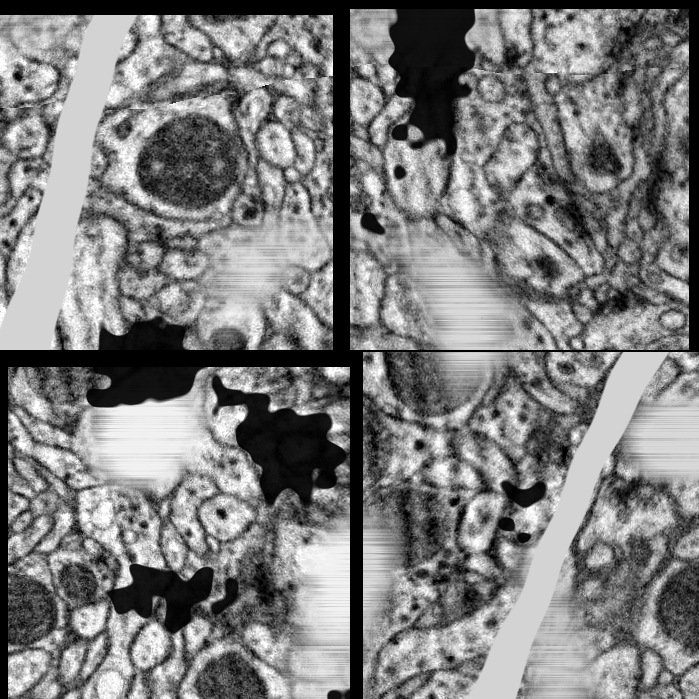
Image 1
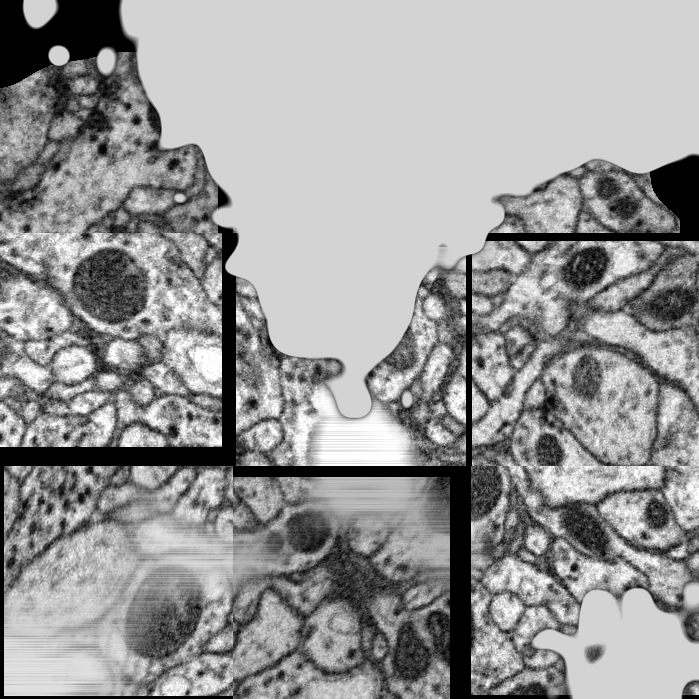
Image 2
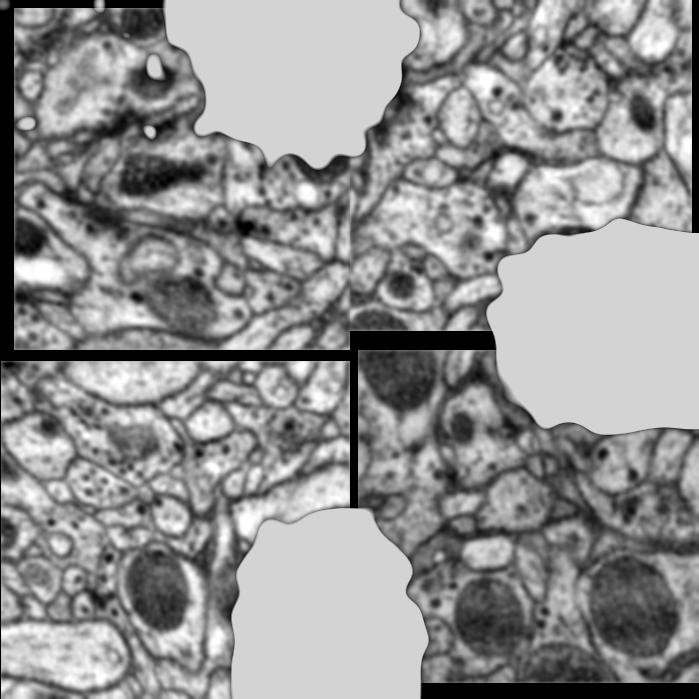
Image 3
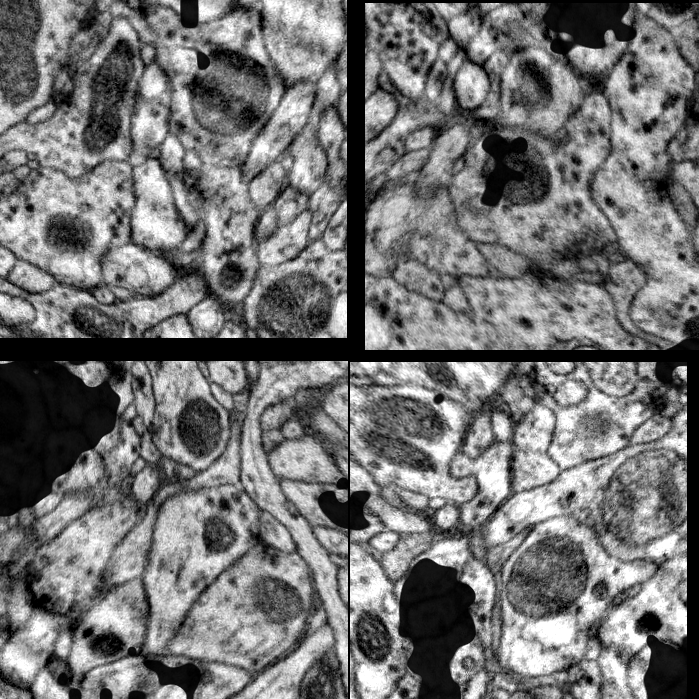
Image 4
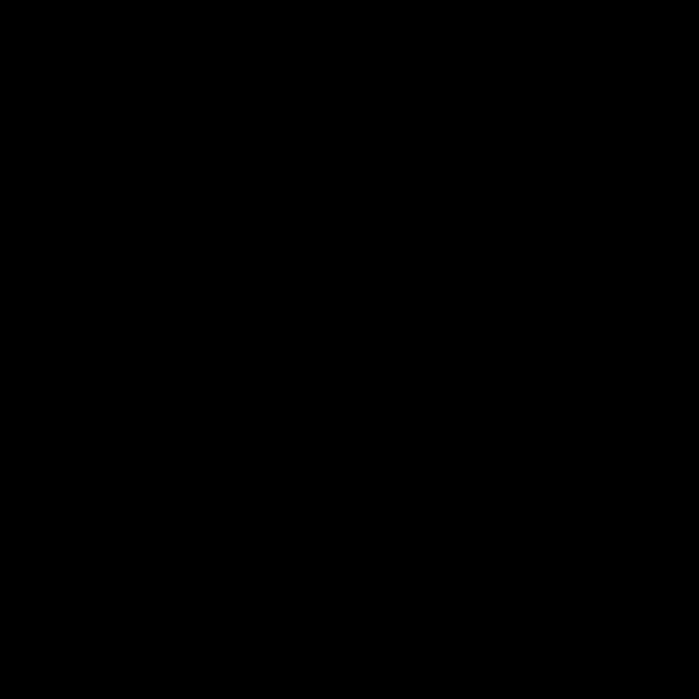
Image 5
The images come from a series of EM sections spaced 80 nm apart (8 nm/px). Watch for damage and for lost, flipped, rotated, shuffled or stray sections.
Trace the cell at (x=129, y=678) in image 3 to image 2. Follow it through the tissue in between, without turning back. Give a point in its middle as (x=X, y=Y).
(x=142, y=132)

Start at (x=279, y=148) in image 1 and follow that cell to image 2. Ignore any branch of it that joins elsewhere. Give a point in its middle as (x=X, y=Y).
(x=73, y=362)

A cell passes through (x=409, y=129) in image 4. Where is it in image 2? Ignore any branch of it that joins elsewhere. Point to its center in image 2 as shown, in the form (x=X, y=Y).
(x=182, y=420)

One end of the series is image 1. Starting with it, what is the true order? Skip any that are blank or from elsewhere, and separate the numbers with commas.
1, 3, 4, 2

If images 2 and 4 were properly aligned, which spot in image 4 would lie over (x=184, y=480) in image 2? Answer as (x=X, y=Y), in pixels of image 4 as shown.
(x=330, y=134)

